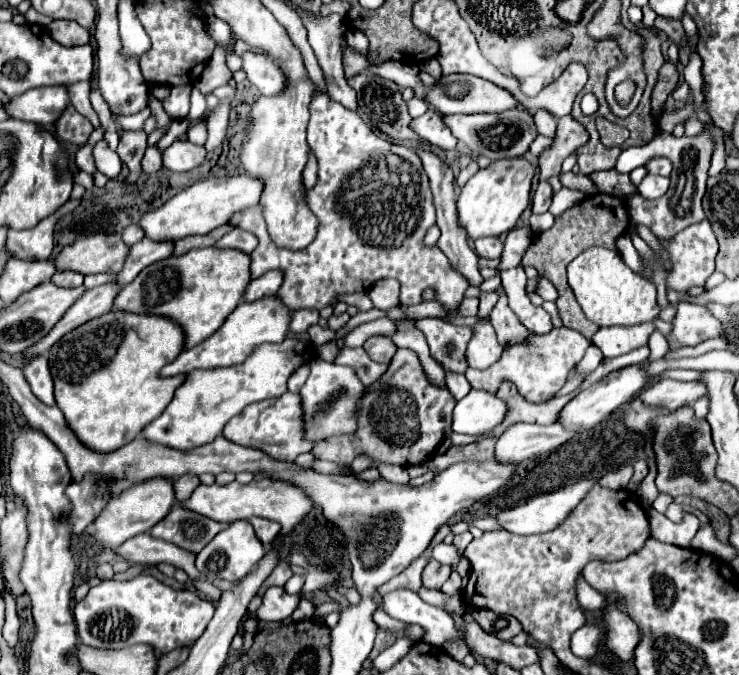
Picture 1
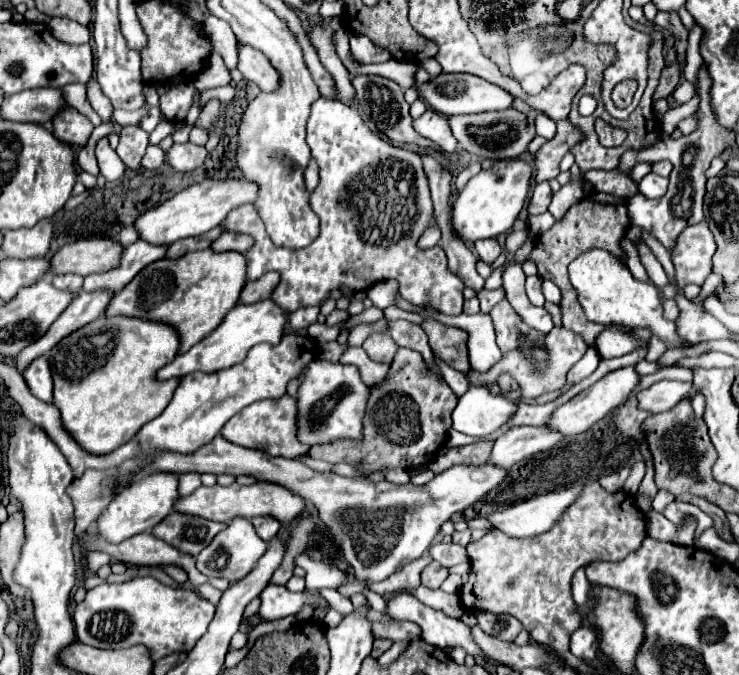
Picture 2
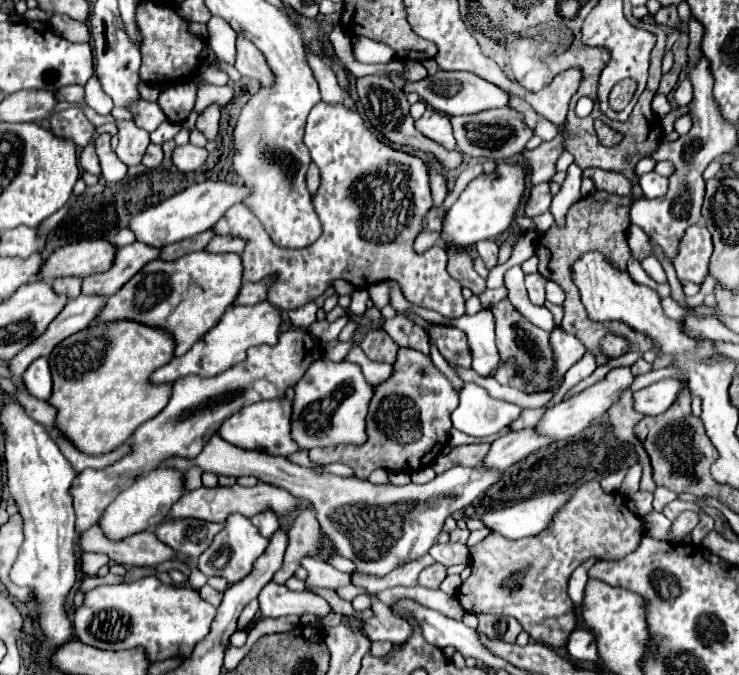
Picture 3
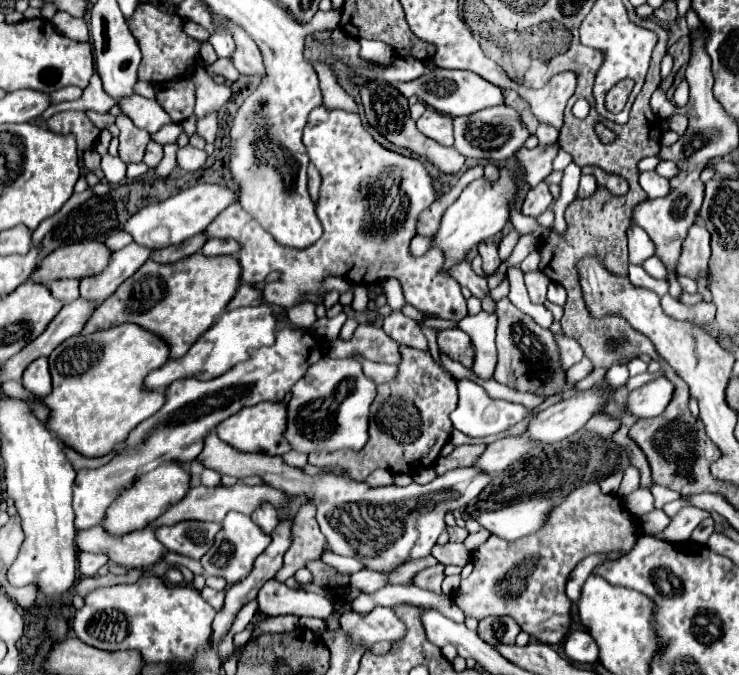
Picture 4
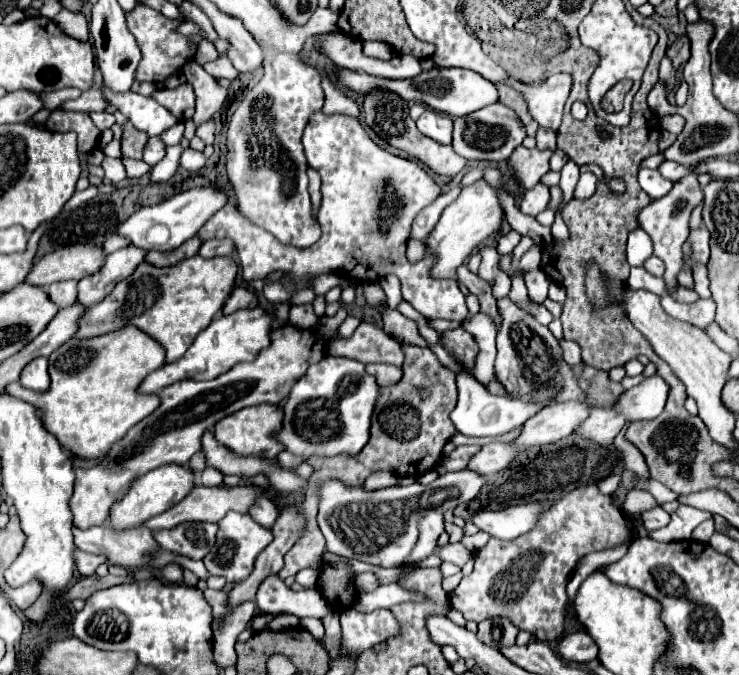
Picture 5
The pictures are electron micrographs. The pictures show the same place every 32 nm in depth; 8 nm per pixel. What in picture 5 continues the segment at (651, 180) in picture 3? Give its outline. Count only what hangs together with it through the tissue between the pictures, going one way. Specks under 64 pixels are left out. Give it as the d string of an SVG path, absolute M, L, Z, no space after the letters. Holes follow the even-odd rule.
M640 170L638 174L638 182L642 186L642 190L652 198L662 198L672 190L672 182L666 180L664 176L660 176L658 170Z

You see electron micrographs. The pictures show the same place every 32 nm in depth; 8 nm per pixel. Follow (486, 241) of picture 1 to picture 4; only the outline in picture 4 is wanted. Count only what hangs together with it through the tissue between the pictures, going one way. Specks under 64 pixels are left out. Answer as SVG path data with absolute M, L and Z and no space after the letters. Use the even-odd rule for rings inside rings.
M480 242L478 244L478 254L482 256L484 262L484 272L486 276L490 276L498 266L500 266L500 258L498 258L498 246L494 242Z

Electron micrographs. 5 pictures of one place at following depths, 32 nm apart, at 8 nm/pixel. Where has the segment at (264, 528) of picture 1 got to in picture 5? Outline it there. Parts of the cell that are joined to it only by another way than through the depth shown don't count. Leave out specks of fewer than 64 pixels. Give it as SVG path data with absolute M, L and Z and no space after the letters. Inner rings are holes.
M260 496L258 502L254 504L254 508L250 510L252 520L256 520L260 526L272 530L272 524L276 524L276 516L278 516L278 508L272 500L268 500L266 496Z

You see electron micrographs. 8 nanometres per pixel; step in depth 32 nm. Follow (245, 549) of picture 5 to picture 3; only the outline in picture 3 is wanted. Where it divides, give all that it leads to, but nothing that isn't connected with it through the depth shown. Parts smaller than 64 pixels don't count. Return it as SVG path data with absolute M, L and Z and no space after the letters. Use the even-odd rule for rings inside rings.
M232 514L224 522L224 530L218 532L214 542L208 546L208 550L204 550L200 554L198 570L206 576L222 576L228 580L228 584L234 584L234 582L242 580L244 576L248 576L248 572L252 570L258 556L264 554L266 546L268 546L268 540L258 534L258 528L246 516Z

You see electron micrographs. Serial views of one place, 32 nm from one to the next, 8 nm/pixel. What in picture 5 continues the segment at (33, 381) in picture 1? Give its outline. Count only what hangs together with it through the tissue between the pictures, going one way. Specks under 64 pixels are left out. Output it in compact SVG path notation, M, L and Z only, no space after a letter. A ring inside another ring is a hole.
M36 358L32 360L20 376L20 384L24 388L30 388L34 392L46 392L48 384L50 384L50 376L48 376L48 358Z

